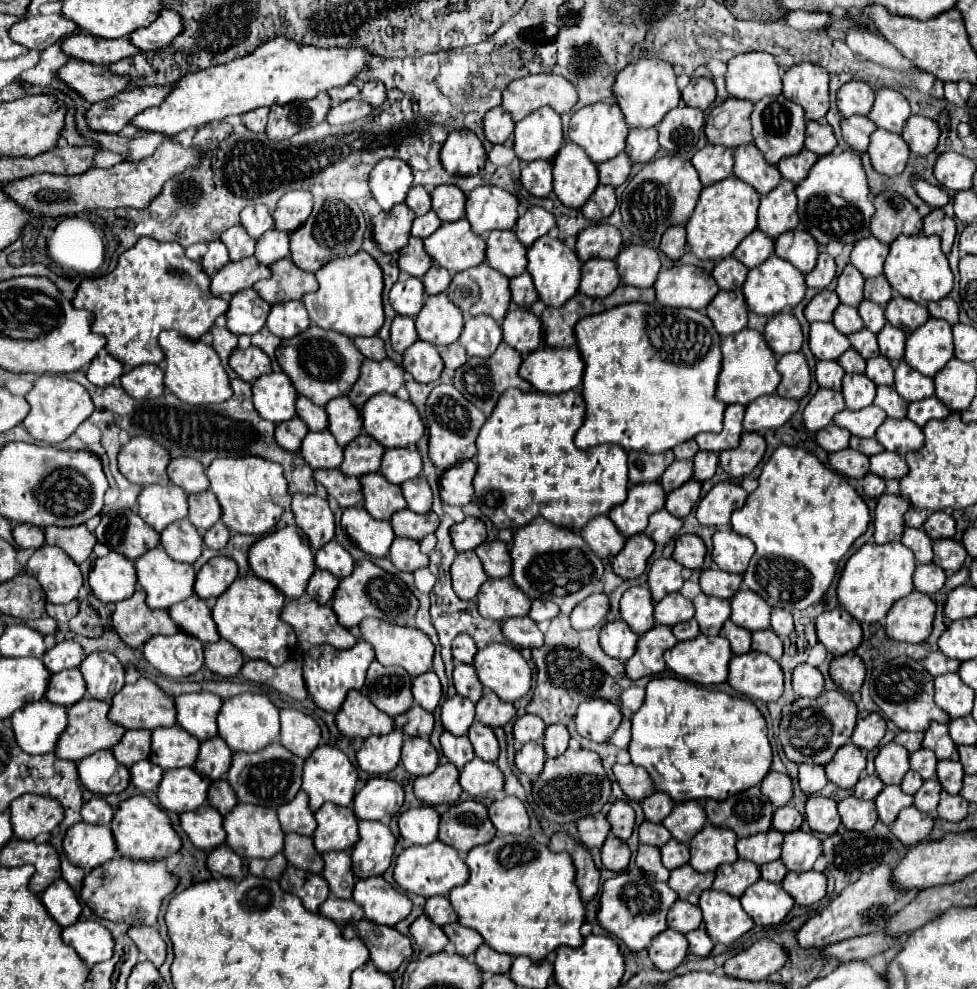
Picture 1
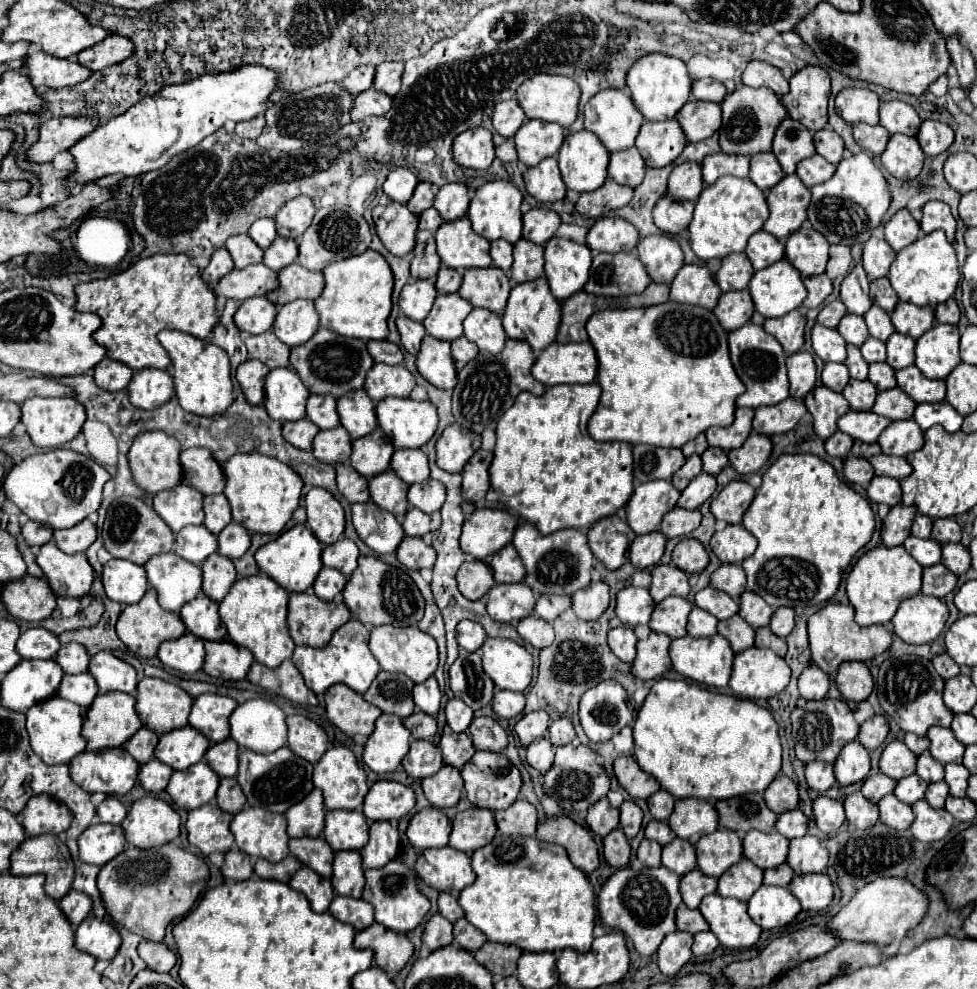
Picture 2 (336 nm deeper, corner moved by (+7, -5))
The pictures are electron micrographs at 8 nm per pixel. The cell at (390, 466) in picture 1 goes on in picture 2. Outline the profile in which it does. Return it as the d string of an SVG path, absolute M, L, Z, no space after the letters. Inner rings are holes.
M397 449L391 459L391 469L409 485L429 479L427 453L423 449Z

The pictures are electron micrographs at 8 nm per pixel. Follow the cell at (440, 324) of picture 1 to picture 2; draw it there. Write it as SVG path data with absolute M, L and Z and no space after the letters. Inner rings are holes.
M439 293L423 325L429 335L443 341L453 341L463 335L463 321L471 309L473 305L465 301L459 293L451 293L451 295Z

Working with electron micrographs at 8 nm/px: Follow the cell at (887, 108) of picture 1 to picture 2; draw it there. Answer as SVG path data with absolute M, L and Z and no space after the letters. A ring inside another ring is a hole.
M887 101L881 103L881 125L893 135L893 133L905 133L905 135L917 135L921 127L921 117L917 115L915 107L905 101Z

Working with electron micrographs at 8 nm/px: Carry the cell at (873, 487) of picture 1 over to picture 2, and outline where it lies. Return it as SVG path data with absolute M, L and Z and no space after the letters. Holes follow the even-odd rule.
M875 477L867 493L869 493L869 499L875 503L887 503L889 507L901 503L901 485L893 477Z

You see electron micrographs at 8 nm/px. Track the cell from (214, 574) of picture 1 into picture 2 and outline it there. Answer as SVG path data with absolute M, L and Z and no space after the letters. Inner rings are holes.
M213 553L209 559L203 561L201 569L203 569L203 593L213 601L221 601L237 579L231 559Z

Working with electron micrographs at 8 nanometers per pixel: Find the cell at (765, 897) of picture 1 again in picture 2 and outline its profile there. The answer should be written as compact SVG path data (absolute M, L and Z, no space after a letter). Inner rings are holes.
M759 887L749 899L749 917L763 929L775 929L791 923L801 905L789 887Z

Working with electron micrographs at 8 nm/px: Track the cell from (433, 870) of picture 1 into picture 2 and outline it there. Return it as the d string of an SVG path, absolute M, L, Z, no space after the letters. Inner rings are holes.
M453 847L421 851L415 871L427 885L447 893L459 893L475 881L471 859Z

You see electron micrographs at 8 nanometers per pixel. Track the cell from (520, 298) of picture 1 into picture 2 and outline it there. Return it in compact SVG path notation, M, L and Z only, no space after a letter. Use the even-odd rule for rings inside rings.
M519 239L513 245L513 267L511 267L511 279L513 283L533 281L543 275L543 247L535 245L527 239Z

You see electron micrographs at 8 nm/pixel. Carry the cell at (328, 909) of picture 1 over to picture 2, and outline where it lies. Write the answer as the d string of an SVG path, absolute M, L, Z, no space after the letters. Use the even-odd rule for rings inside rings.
M337 895L329 907L329 913L337 917L339 921L353 925L355 931L363 931L375 921L373 905L369 905L363 899L353 899L353 897Z

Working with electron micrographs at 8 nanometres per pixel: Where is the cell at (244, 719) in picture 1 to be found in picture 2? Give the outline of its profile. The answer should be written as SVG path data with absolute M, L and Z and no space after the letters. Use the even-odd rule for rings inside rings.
M249 699L231 715L231 737L239 747L255 747L257 753L273 753L287 743L285 713L267 699Z

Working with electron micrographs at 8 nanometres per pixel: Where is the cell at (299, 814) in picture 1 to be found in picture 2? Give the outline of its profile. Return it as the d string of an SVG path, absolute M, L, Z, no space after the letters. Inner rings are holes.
M313 789L301 803L287 811L289 837L321 837L325 825L325 805L321 789Z

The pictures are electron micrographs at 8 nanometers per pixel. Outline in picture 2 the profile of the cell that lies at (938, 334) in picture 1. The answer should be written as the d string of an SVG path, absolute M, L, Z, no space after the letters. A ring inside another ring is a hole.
M935 323L917 339L915 365L929 379L945 379L959 363L959 327Z

